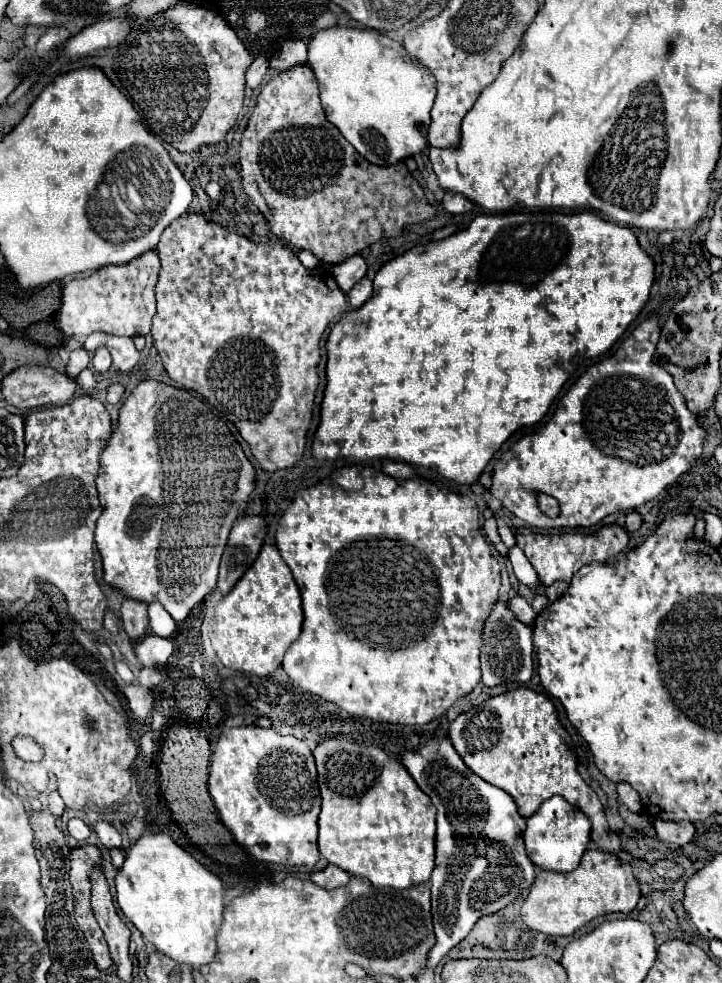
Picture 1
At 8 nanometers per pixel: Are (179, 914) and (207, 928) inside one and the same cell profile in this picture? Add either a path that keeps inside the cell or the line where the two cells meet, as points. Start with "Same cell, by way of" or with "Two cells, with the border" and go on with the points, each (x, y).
Same cell, by way of (206, 926)

